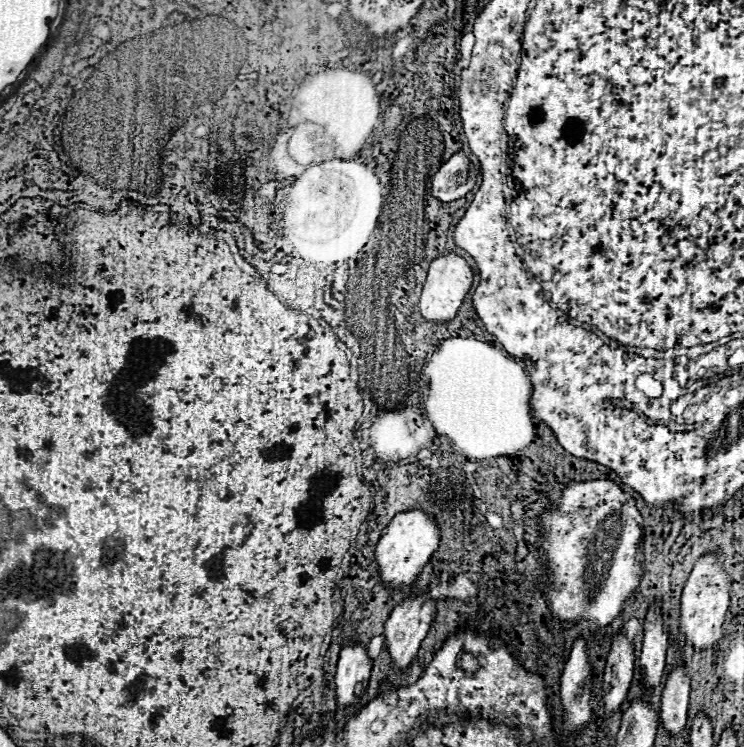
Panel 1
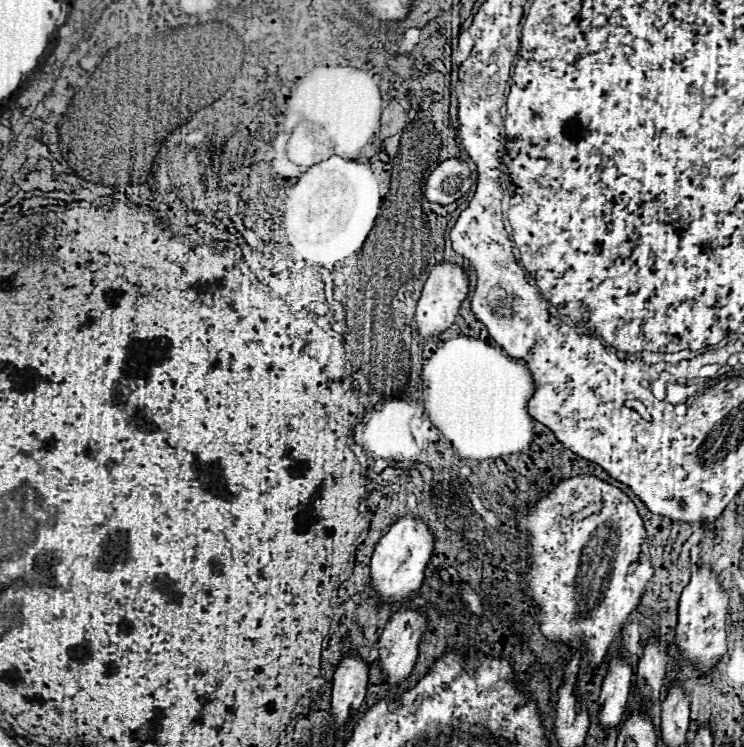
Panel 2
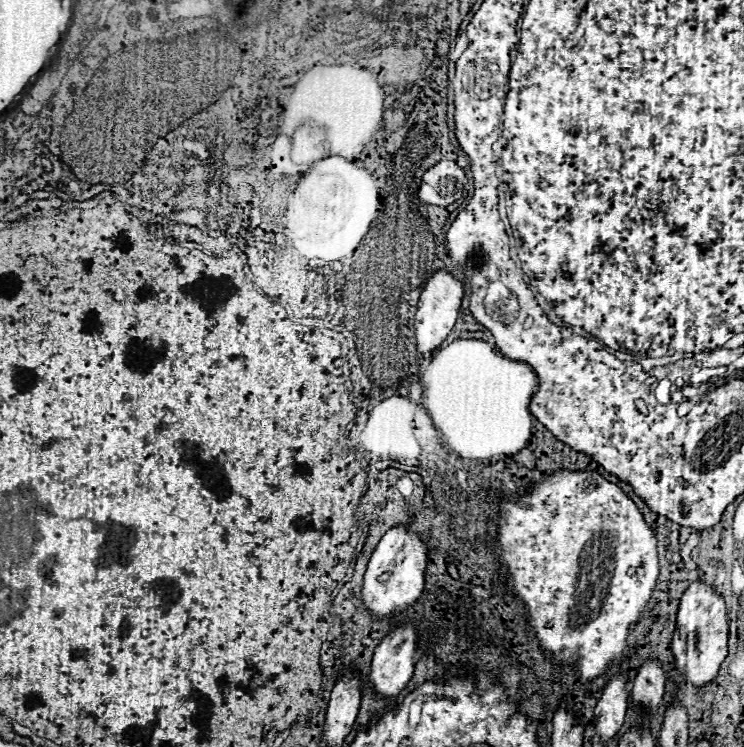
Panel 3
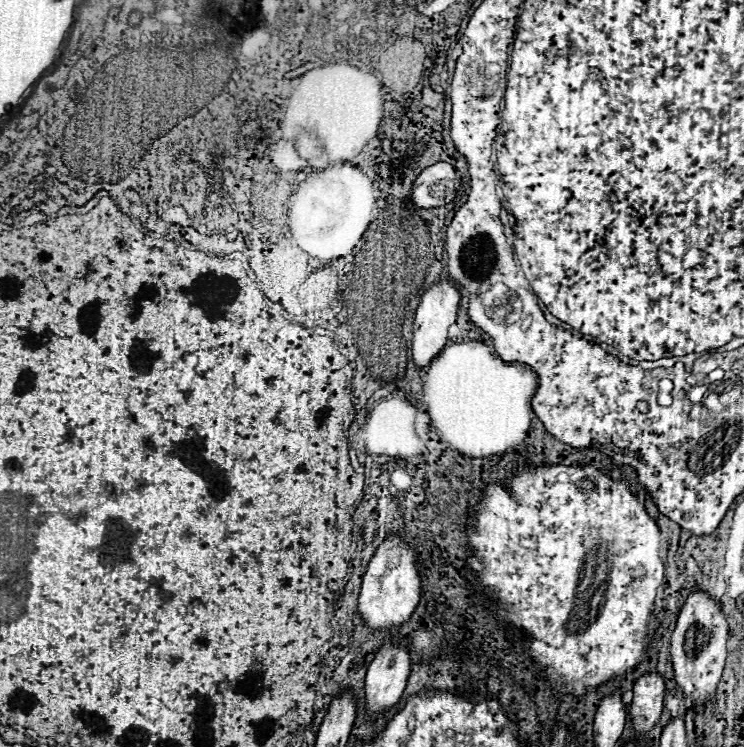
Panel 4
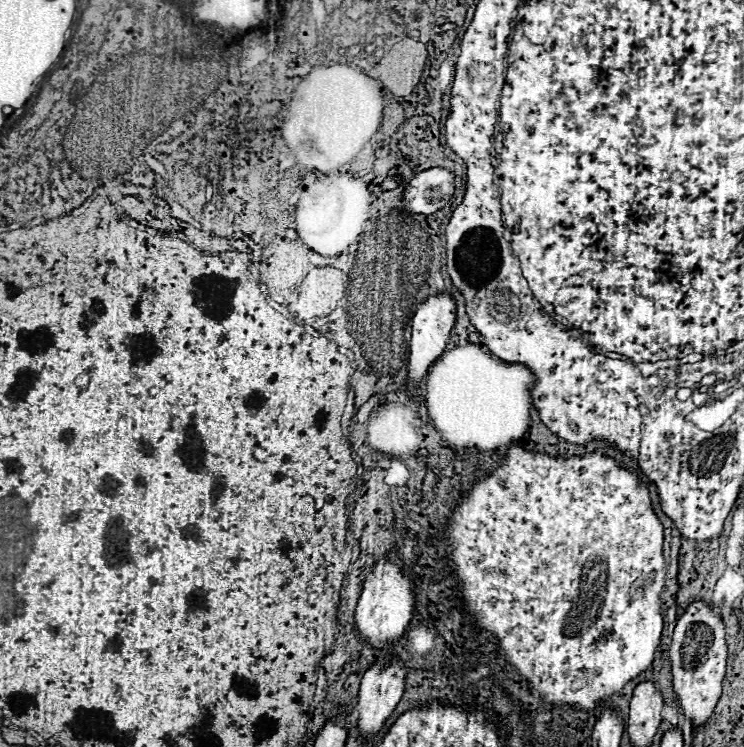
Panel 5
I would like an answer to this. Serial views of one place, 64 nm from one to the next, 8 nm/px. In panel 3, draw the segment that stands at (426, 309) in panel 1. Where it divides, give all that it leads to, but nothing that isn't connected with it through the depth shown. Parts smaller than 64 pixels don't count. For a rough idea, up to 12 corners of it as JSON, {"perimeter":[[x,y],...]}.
{"perimeter":[[446,270],[426,282],[416,318],[420,354],[456,324],[462,282]]}

